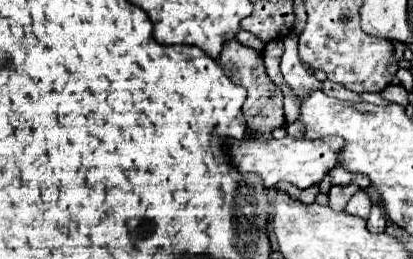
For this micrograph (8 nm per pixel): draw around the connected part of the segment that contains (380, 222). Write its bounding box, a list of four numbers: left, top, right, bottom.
[368,206,386,232]

